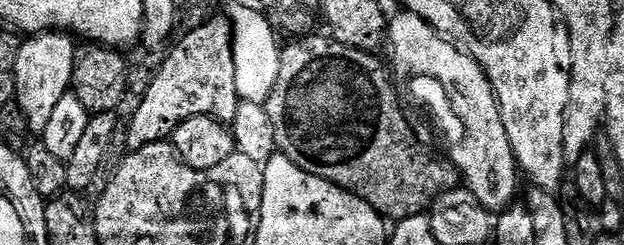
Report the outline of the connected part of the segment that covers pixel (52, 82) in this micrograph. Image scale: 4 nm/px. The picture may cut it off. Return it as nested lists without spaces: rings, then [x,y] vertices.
[[[49,31],[25,38],[16,58],[16,98],[28,122],[29,132],[42,133],[58,101],[69,94],[72,86],[72,70],[77,44],[68,33]]]

